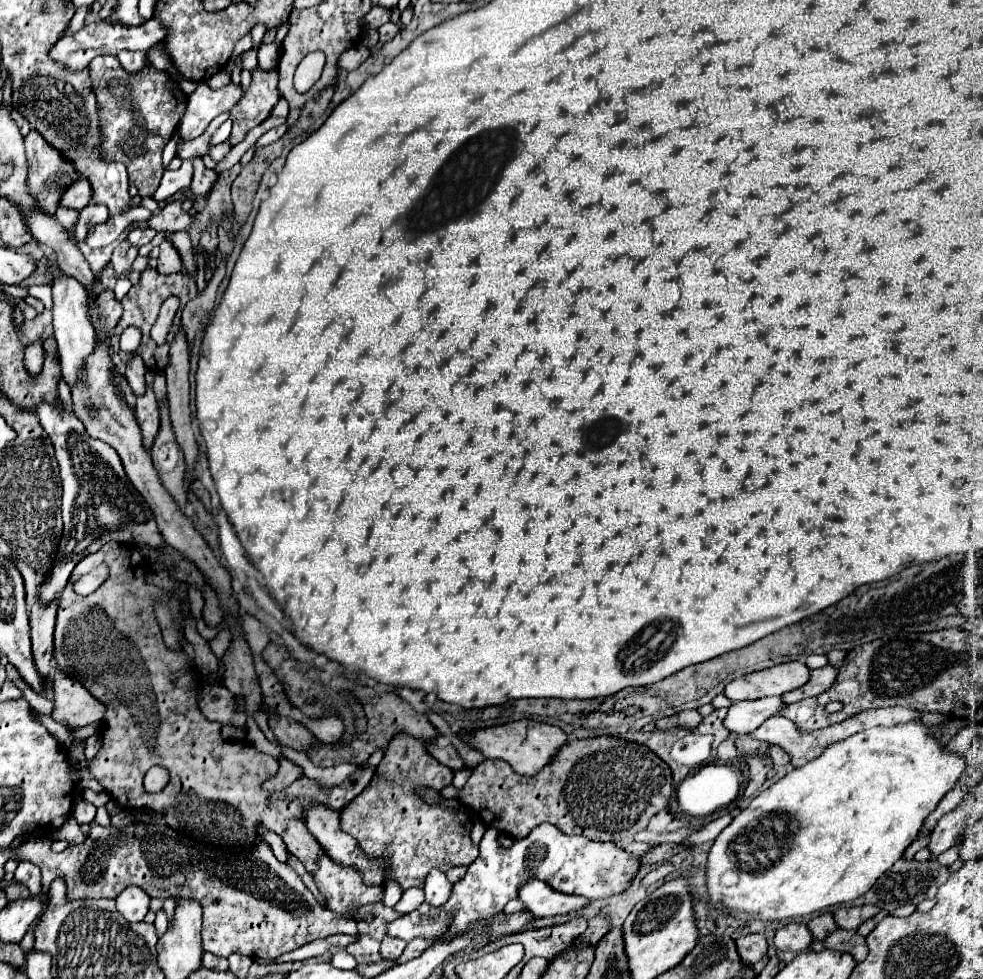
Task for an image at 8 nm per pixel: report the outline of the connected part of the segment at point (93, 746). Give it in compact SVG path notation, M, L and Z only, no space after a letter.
M96 733L96 735L92 735L92 737L88 737L86 741L84 741L84 755L86 755L86 769L88 769L88 765L90 765L90 761L96 757L96 753L100 751L100 747L102 747L102 737Z

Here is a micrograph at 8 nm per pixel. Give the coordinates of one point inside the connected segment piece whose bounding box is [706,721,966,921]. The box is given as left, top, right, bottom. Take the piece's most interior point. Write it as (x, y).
(822, 835)

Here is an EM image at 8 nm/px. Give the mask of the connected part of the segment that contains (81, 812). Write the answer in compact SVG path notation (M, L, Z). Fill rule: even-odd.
M76 801L76 805L74 805L74 809L72 809L72 817L82 825L82 823L92 823L92 819L94 819L94 815L96 815L96 807L94 805L90 805L90 803L86 803L86 801Z

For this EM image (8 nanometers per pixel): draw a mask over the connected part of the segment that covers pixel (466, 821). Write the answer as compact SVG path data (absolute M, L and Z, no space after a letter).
M400 733L388 743L368 787L340 811L340 825L344 831L358 841L358 847L366 855L388 857L392 863L392 875L402 889L422 887L424 875L428 875L432 867L440 867L442 871L456 865L468 867L478 855L478 847L470 841L472 821L466 813L426 805L414 793L416 787L432 787L440 791L452 783L452 775L452 769L440 765L424 749L420 739Z

